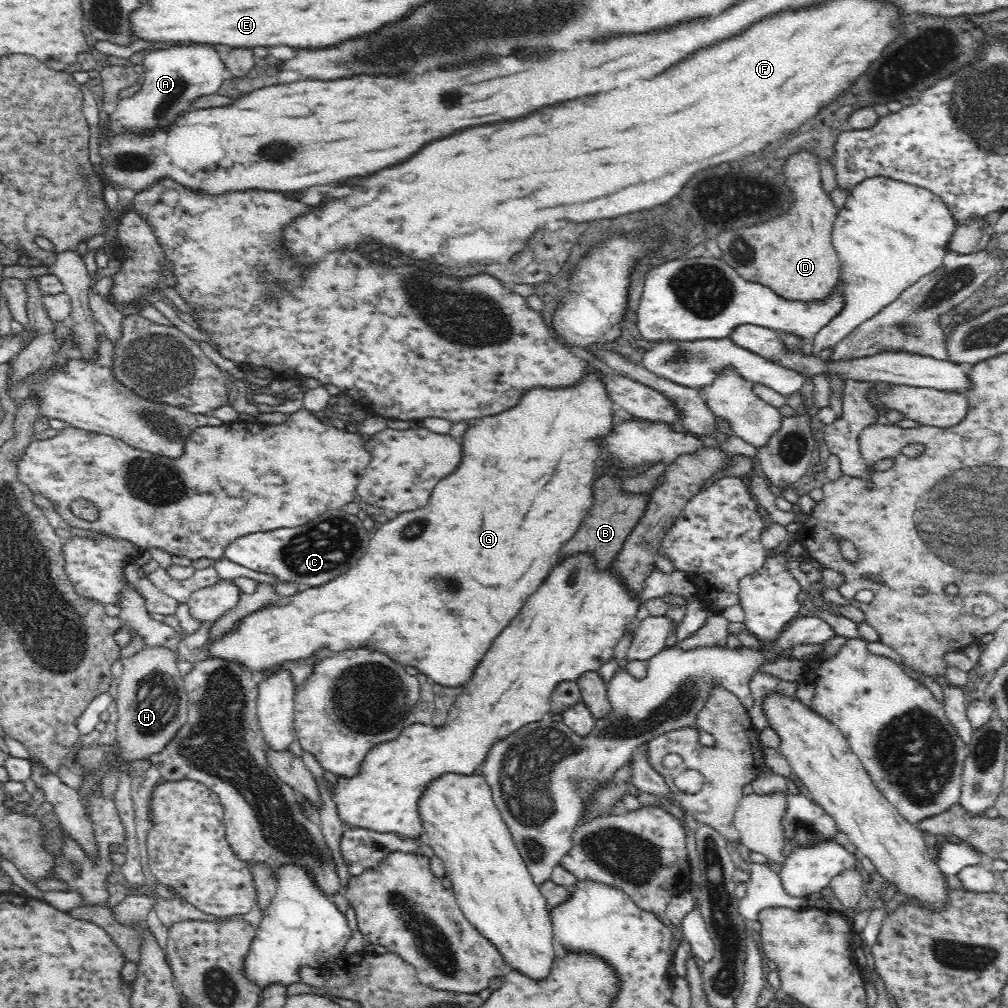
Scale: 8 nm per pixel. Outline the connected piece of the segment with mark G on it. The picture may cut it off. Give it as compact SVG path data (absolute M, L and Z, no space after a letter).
M588 373L582 381L578 381L576 386L571 387L538 387L532 388L521 395L517 403L501 414L489 415L486 418L476 419L469 423L468 430L463 435L464 443L461 445L463 454L460 467L453 474L442 478L434 486L433 494L426 506L416 511L400 512L400 516L388 524L384 524L372 538L372 548L370 554L360 562L358 568L352 568L350 572L340 576L320 588L310 588L302 590L290 599L271 604L262 609L262 612L254 612L252 616L245 616L244 619L234 628L224 634L219 639L212 640L209 644L200 648L202 656L206 658L217 658L225 660L238 666L245 666L248 672L253 673L257 680L268 676L261 676L264 671L277 669L284 661L290 659L304 659L311 657L316 653L322 658L330 656L338 651L353 649L354 647L366 647L374 649L380 654L387 655L394 662L401 664L410 670L416 670L419 675L431 678L435 684L444 688L464 688L472 680L476 668L480 662L486 658L490 652L492 644L496 638L512 624L512 620L518 618L522 608L526 606L528 598L534 596L534 592L540 590L540 578L548 578L548 570L552 566L558 566L562 558L562 548L564 544L574 538L574 534L580 530L584 520L590 516L596 507L597 499L595 496L594 484L602 475L604 466L598 465L598 459L601 458L601 450L598 450L597 442L593 441L596 434L602 434L610 430L613 416L617 411L612 401L604 394L604 388L601 388L600 381L595 374Z

